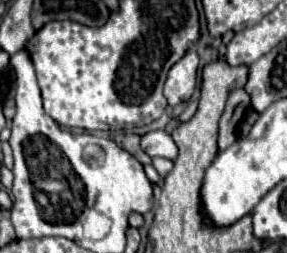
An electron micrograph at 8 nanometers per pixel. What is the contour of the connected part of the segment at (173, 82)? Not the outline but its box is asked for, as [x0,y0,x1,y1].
[163,48,199,106]

